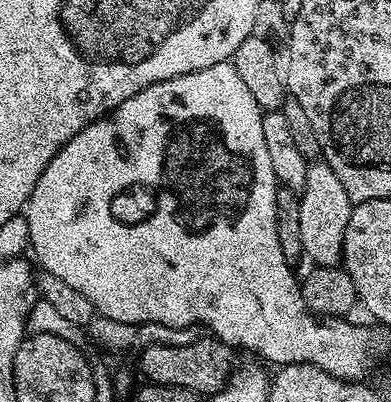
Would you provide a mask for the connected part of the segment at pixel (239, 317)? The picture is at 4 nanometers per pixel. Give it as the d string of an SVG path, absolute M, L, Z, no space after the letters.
M230 62L226 64L215 64L214 66L206 66L206 70L198 70L190 74L182 74L178 78L170 78L166 82L158 82L154 86L150 86L146 90L142 90L138 94L134 94L134 98L126 98L126 102L122 102L122 106L118 106L113 112L94 121L90 126L86 126L86 130L82 130L74 138L70 138L58 150L58 154L54 154L54 158L50 158L50 162L46 166L46 170L42 170L42 178L38 178L38 186L34 186L34 190L30 194L26 205L26 215L28 225L30 226L30 252L36 255L35 263L41 264L43 271L57 278L62 278L69 286L74 286L75 290L84 294L86 298L93 304L95 311L99 315L106 318L114 318L114 322L130 322L134 325L141 324L161 324L162 326L174 326L175 328L190 328L193 326L203 326L209 328L207 330L213 337L219 339L222 343L226 343L233 350L245 348L248 352L257 352L261 361L267 362L269 365L283 366L286 364L313 364L318 366L324 372L328 372L332 376L337 376L339 380L351 380L360 382L365 379L364 371L372 364L372 336L360 324L351 324L348 318L317 318L312 315L311 310L306 306L304 295L300 289L300 280L298 276L292 273L293 265L286 258L286 254L282 254L282 242L278 242L278 226L276 225L276 189L278 183L274 174L274 169L270 162L269 151L266 148L265 135L262 132L262 124L265 113L258 106L258 102L254 102L254 94L250 94L250 90L246 86L246 82L242 82L238 70Z

